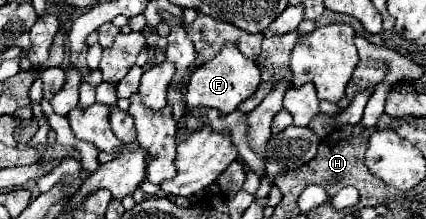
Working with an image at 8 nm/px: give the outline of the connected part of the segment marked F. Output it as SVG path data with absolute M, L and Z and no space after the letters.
M227 43L211 61L203 63L201 67L197 67L187 83L187 109L195 109L195 107L215 107L219 109L223 115L231 113L237 109L237 105L245 99L249 99L255 89L259 87L261 81L261 71L257 67L257 63L249 57L245 57L233 43Z

